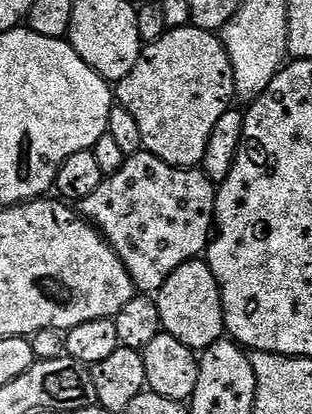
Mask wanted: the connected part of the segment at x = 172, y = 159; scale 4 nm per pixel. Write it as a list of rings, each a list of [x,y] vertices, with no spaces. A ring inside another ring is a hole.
[[[170,28],[163,34],[163,38],[159,38],[153,44],[147,44],[142,47],[141,56],[135,62],[135,66],[131,70],[131,74],[127,74],[127,78],[123,78],[116,85],[115,100],[120,107],[126,108],[131,114],[131,118],[135,118],[135,122],[139,122],[139,134],[143,134],[142,149],[150,152],[155,158],[159,158],[163,162],[167,162],[176,168],[197,168],[200,165],[203,154],[207,154],[207,141],[211,139],[211,130],[215,130],[215,125],[219,123],[219,118],[223,118],[225,112],[230,111],[231,105],[235,100],[235,89],[233,87],[233,67],[229,61],[229,55],[221,42],[220,35],[208,32],[202,28]]]

